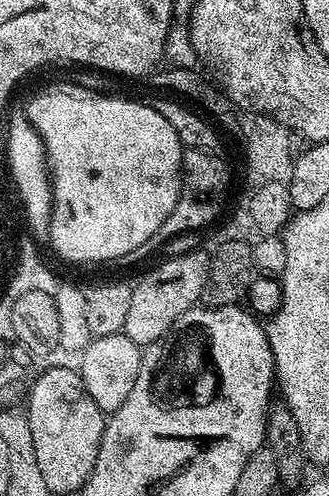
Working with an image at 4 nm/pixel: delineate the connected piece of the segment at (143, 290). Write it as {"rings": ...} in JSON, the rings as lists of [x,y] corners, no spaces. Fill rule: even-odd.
{"rings":[[[188,251],[146,272],[139,281],[133,284],[123,334],[141,347],[160,339],[182,313],[188,311],[203,298],[207,290],[210,267],[209,252]]]}

